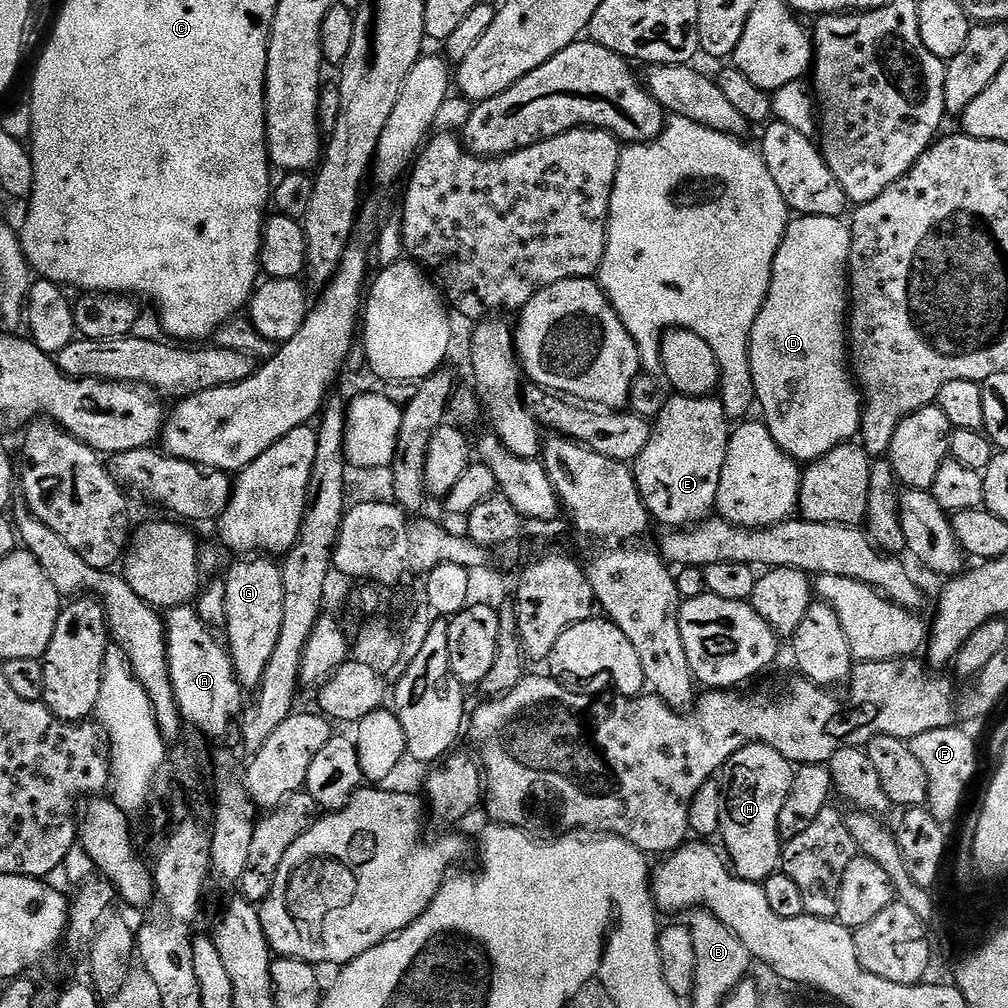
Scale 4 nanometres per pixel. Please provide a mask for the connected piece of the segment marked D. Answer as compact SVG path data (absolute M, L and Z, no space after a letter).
M797 215L789 223L786 234L782 238L782 246L778 246L778 254L774 254L772 281L766 302L754 322L752 337L748 343L750 350L750 370L754 378L754 396L760 399L760 408L764 411L762 422L774 434L774 442L787 456L797 462L811 462L830 454L839 444L846 444L857 439L860 430L860 414L862 411L862 393L850 371L850 341L846 335L846 321L850 315L850 281L848 279L848 259L852 245L851 227L841 217Z

